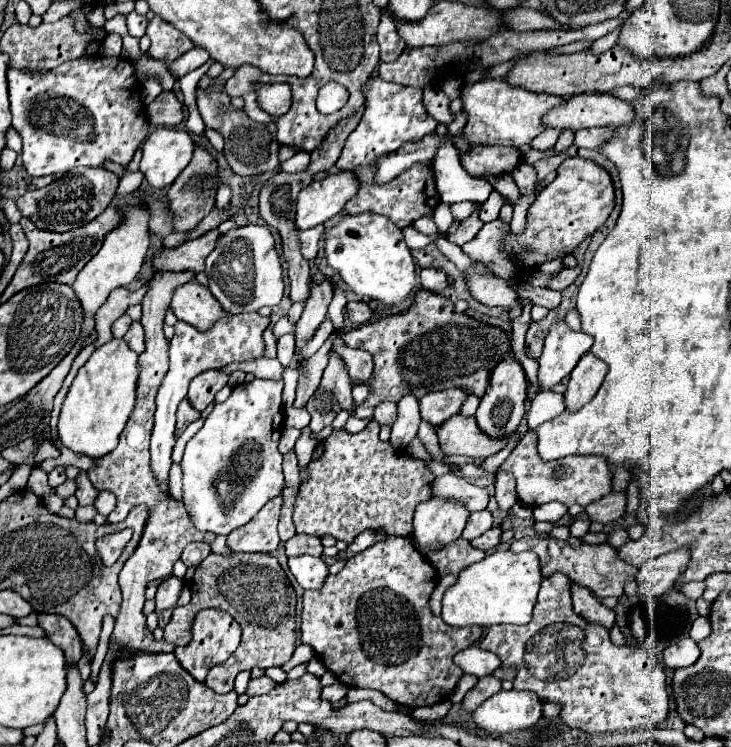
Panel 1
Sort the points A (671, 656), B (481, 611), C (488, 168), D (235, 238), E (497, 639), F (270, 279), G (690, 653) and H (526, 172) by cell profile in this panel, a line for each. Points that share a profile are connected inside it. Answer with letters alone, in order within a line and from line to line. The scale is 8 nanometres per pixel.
A G
B
C
D F
E
H

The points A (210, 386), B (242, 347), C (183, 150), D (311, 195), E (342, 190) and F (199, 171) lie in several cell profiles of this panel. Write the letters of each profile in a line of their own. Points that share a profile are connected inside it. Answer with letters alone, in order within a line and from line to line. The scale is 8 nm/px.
A
B
C
D E
F

